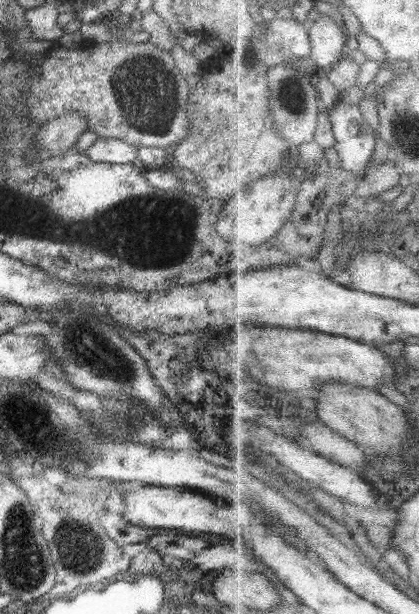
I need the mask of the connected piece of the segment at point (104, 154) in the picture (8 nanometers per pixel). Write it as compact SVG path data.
M99 137L85 153L92 160L108 164L131 164L138 156L137 148L130 144Z

